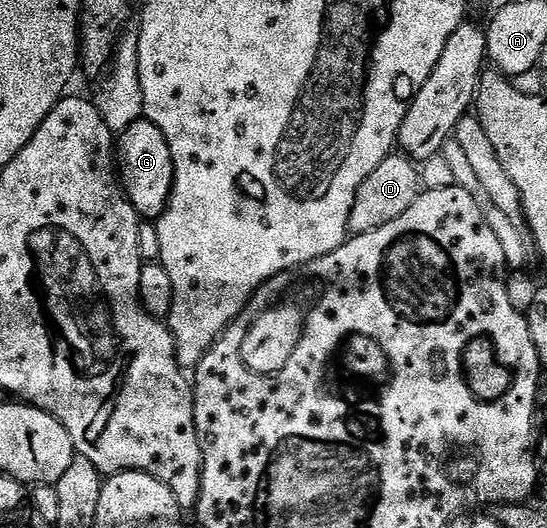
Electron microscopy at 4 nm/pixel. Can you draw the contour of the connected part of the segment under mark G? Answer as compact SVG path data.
M147 120L135 122L119 135L118 174L129 202L141 219L155 220L167 210L168 198L172 195L172 181L176 177L166 136L162 136L162 132L154 123Z

